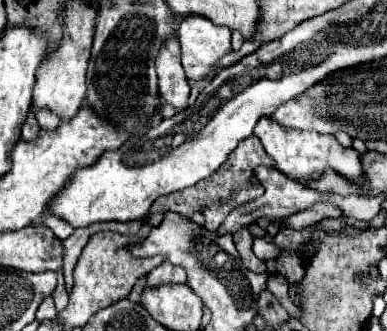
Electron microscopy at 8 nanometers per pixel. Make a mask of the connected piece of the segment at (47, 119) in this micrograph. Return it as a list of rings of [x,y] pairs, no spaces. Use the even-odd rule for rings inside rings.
[[[39,112],[37,114],[37,122],[39,122],[41,130],[47,130],[47,132],[53,132],[59,126],[59,118],[53,116],[51,112],[49,114],[47,112]]]

